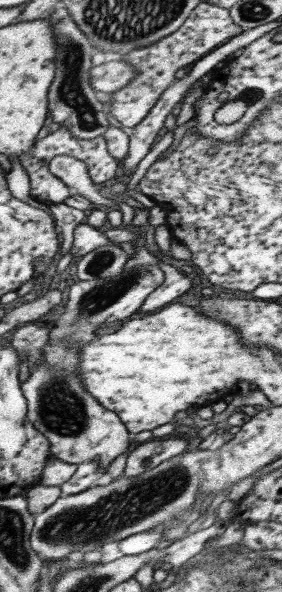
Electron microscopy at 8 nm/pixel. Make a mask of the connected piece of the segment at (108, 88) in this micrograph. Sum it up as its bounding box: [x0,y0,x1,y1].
[89,62,136,93]

